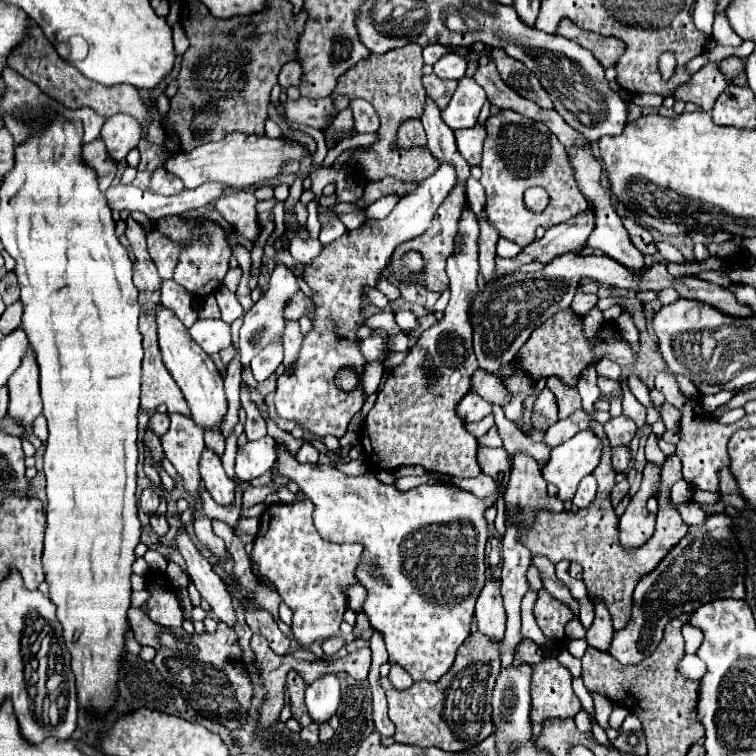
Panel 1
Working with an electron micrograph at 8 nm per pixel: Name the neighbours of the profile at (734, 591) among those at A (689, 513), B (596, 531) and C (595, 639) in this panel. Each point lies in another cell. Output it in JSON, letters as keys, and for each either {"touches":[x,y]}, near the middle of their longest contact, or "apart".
{"A":{"touches":[701,523]},"B":{"touches":[661,559]},"C":{"touches":[611,641]}}

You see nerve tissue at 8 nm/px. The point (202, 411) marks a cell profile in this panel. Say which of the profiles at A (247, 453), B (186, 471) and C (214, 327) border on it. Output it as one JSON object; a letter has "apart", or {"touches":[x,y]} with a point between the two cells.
{"A":"apart","B":{"touches":[197,424]},"C":{"touches":[197,343]}}

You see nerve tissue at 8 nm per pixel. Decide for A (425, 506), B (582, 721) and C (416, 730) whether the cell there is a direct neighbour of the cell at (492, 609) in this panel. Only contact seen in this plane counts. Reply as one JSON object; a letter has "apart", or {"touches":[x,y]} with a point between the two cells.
{"A":{"touches":[477,596]},"B":"apart","C":{"touches":[488,636]}}

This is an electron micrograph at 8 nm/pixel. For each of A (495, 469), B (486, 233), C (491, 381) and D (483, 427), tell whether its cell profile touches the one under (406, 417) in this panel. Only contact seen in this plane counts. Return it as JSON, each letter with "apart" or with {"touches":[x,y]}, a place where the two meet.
{"A":{"touches":[477,460]},"B":{"touches":[477,243]},"C":{"touches":[470,379]},"D":{"touches":[470,433]}}

